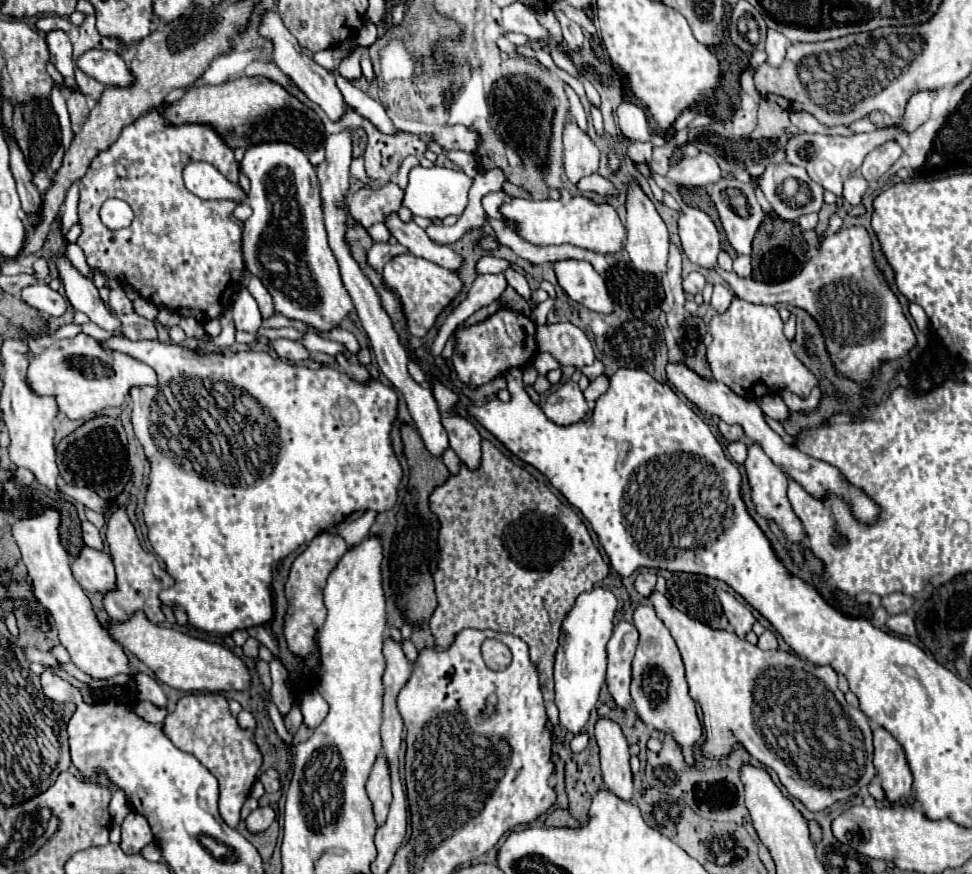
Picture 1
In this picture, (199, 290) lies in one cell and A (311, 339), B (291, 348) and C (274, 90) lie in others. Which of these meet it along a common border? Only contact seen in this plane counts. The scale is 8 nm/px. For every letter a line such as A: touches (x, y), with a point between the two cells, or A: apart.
A: apart
B: apart
C: touches (201, 123)

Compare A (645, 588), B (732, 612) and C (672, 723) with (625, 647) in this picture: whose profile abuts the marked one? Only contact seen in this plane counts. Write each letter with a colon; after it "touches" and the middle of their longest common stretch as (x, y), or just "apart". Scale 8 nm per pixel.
A: apart
B: apart
C: touches (632, 663)

